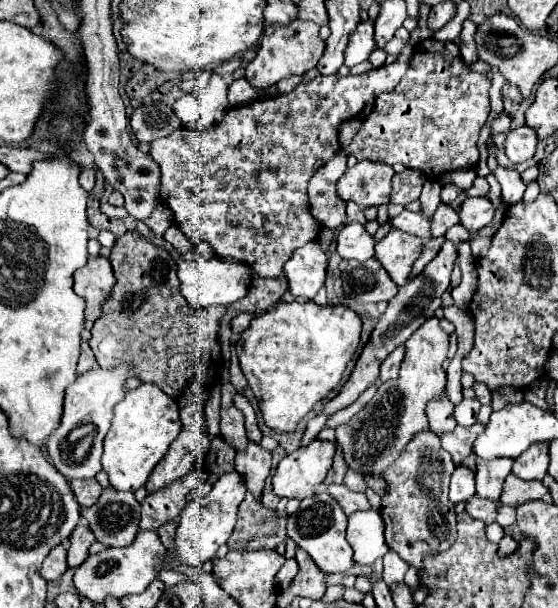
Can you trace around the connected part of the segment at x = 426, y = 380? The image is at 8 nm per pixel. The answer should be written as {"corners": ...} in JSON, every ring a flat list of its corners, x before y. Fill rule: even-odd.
{"corners":[[438,317,424,321,404,343,404,349,406,353,400,365,400,377,396,381,382,383,372,401,354,415,348,425,336,429,336,441,342,445,344,459,348,467,358,473,380,475,418,431,428,429,424,411,426,403,446,393,446,373,442,371,442,361,448,355,448,335,438,325]]}

